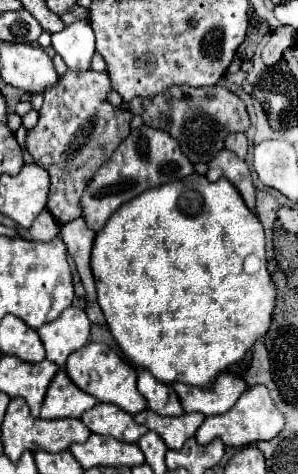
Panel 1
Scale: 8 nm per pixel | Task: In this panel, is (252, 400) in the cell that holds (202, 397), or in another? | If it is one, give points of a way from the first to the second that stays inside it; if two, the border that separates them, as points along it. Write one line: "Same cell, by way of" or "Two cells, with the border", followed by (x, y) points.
Two cells, with the border (205, 417), (228, 412), (249, 387)

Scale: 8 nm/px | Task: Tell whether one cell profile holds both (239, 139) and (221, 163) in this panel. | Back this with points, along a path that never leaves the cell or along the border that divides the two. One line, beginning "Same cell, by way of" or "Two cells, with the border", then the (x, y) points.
Two cells, with the border (225, 147), (228, 150), (235, 152), (241, 159), (245, 159)

